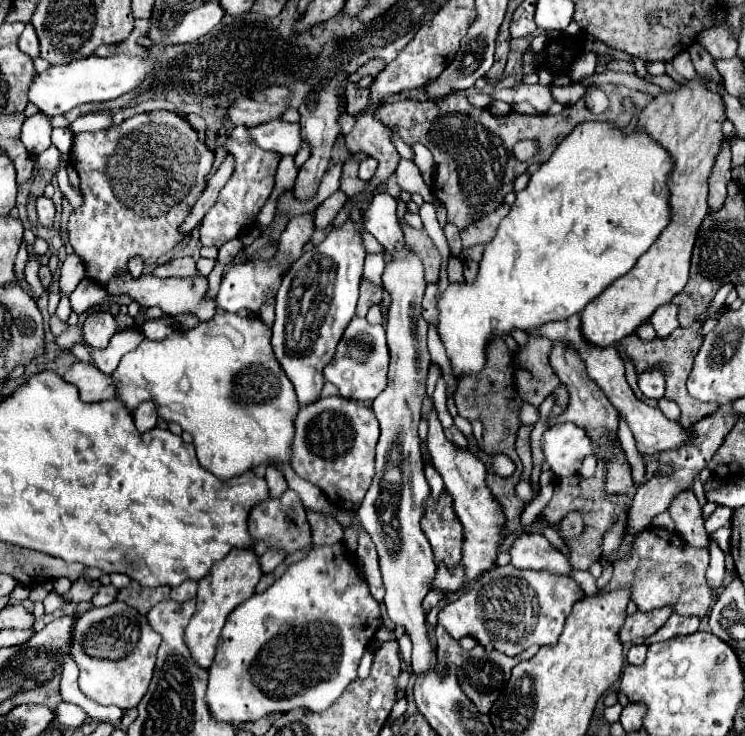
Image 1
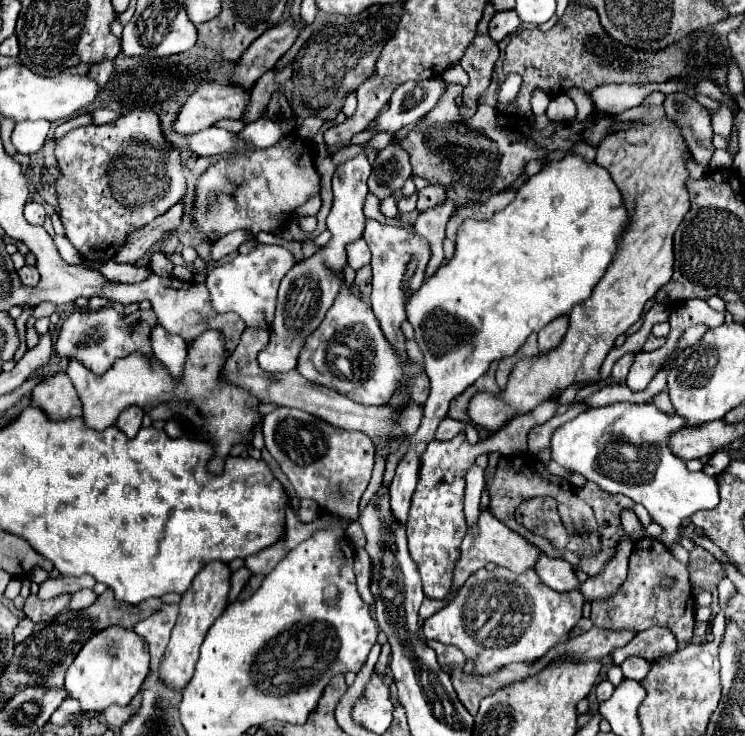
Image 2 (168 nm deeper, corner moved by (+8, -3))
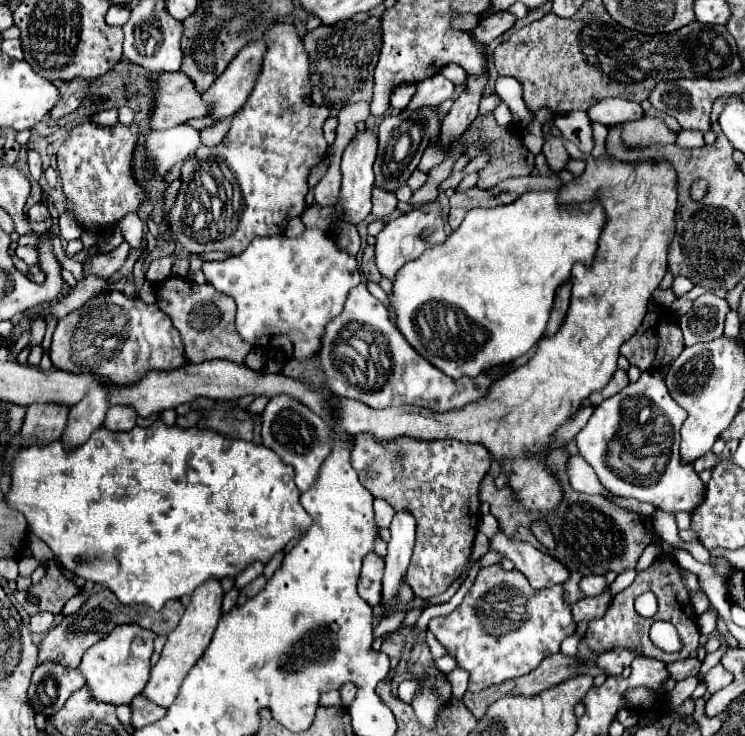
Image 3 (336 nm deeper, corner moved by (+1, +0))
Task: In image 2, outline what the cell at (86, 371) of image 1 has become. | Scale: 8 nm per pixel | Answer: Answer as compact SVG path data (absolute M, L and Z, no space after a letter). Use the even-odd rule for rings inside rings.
M65 372L35 386L31 406L41 408L49 420L71 420L81 416L81 400Z

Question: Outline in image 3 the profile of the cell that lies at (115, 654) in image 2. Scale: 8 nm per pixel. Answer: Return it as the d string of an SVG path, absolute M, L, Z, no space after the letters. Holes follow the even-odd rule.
M118 625L112 633L108 633L102 641L92 645L80 663L80 673L86 679L90 695L98 703L110 705L128 705L132 697L142 693L150 675L150 657L154 633L142 629L138 625Z

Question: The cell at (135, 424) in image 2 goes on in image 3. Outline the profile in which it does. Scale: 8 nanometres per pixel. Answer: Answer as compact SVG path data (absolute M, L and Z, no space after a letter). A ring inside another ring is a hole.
M112 405L108 411L108 417L104 421L104 427L112 431L130 431L136 425L138 413L130 405Z

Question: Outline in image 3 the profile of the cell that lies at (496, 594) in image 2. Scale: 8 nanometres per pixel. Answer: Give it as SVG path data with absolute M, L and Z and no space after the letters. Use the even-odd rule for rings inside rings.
M490 565L478 571L478 577L464 601L450 615L434 617L428 623L428 629L448 649L448 653L458 659L458 667L470 673L468 689L478 693L490 685L498 685L508 679L518 679L534 671L544 657L560 651L560 643L566 637L576 633L576 621L572 617L572 605L564 601L562 585L554 585L548 589L532 589L528 585L528 579L520 571L506 571L500 565Z

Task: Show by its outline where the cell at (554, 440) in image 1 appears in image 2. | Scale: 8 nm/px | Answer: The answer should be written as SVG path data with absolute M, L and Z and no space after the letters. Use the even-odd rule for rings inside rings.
M617 402L591 408L553 434L551 456L563 468L583 474L603 492L623 494L635 504L645 506L653 522L663 528L661 542L671 548L679 542L681 520L719 504L719 486L715 478L703 472L689 472L685 462L669 448L671 434L681 430L683 424L681 416L665 414L653 402Z

